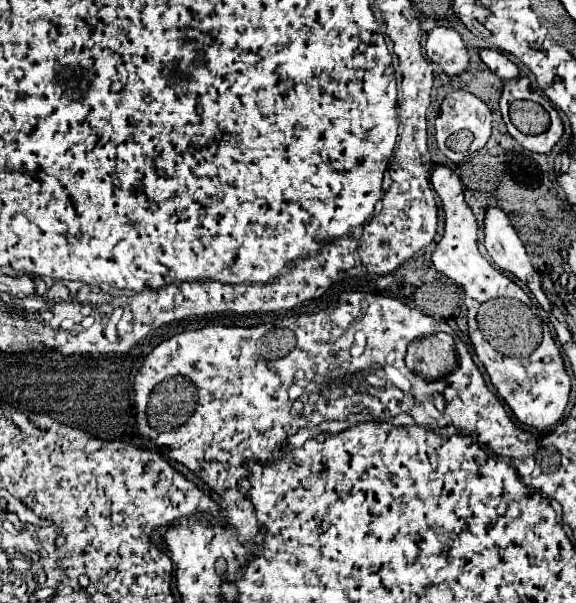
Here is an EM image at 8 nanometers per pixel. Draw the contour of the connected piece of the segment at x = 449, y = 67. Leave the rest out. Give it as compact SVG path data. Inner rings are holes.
M434 27L428 33L426 55L440 65L446 75L458 75L468 67L468 49L460 33L450 27Z

